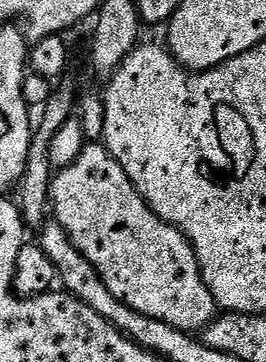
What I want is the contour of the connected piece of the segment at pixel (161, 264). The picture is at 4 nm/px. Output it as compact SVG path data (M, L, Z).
M89 142L68 168L55 172L50 207L55 222L66 229L70 241L74 241L86 261L98 269L98 277L106 281L106 289L110 289L118 301L126 301L130 309L146 313L146 317L154 317L154 321L166 321L166 325L179 331L196 333L212 322L218 308L204 278L200 276L192 242L177 227L162 221L149 209L148 202L140 196L130 177L126 177L122 165L118 165L103 142Z

